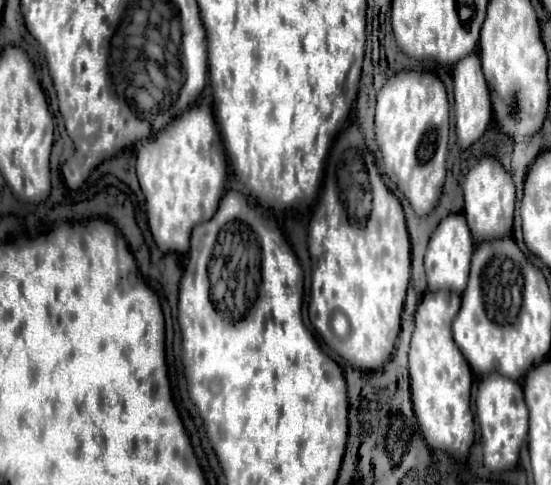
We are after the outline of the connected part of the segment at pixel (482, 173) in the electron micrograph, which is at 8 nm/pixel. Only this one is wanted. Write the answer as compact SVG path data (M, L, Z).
M482 157L464 179L464 217L474 241L480 243L490 241L492 237L508 237L514 223L514 205L516 189L512 183L512 175L504 171L504 167L496 159Z

